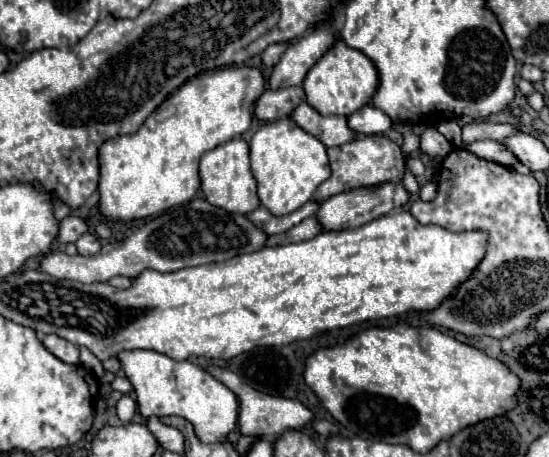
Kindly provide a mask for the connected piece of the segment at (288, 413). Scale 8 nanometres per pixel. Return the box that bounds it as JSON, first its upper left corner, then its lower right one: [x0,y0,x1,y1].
[204,366,314,436]

